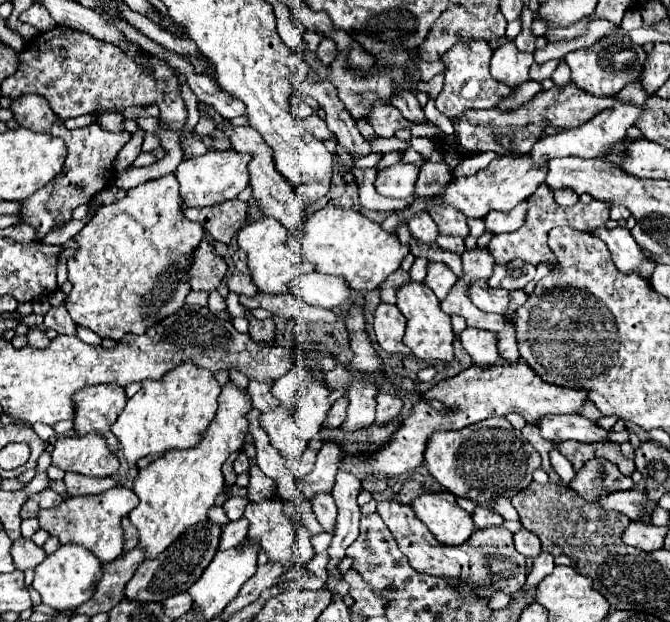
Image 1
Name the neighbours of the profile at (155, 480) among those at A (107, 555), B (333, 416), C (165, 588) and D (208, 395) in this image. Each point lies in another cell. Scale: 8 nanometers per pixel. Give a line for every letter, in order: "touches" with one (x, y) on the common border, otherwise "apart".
A: touches (136, 504)
B: apart
C: touches (176, 539)
D: touches (201, 433)

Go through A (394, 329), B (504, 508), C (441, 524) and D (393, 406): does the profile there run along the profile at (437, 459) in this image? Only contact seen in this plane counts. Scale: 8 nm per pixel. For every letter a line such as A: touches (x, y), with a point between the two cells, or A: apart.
A: apart
B: touches (499, 495)
C: touches (448, 491)
D: apart

